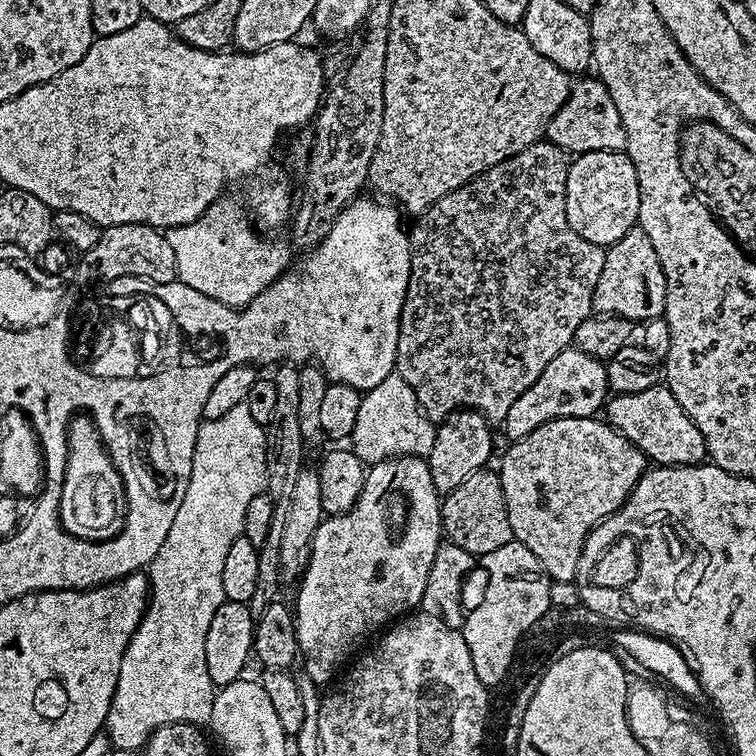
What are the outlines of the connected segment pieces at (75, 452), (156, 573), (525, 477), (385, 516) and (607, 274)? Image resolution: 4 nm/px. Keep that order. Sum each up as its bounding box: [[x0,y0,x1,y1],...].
[[59,413,128,540],[106,406,268,754],[498,416,645,585],[294,456,442,686],[593,226,666,322]]

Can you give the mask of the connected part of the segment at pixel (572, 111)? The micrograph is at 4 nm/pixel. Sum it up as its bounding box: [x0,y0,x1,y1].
[546,78,628,154]

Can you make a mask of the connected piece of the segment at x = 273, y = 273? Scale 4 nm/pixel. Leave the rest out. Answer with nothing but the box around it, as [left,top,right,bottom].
[166,198,289,310]

